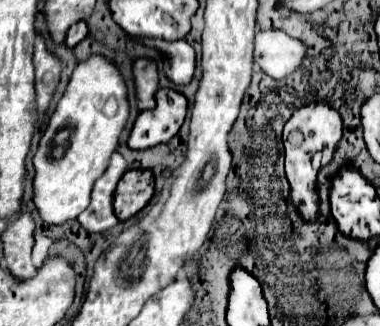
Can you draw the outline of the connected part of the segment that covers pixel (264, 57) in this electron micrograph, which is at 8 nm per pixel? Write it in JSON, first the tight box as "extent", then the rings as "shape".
{"extent":[255,29,305,79],"shape":[[[281,29],[261,31],[255,37],[255,61],[271,79],[289,77],[303,65],[305,57],[305,43]]]}

